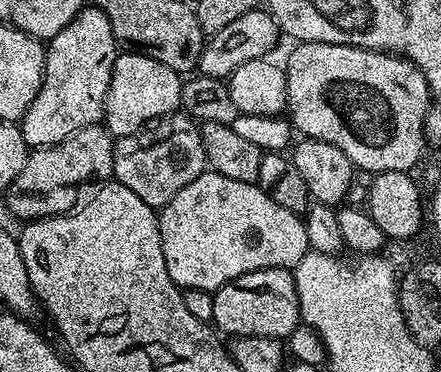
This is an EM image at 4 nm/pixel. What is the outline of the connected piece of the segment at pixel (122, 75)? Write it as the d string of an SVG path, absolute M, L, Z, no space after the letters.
M120 51L115 58L113 74L109 78L109 90L103 103L103 119L112 137L128 136L141 130L150 120L176 111L181 105L183 80L180 73L169 70L161 62L140 52Z

